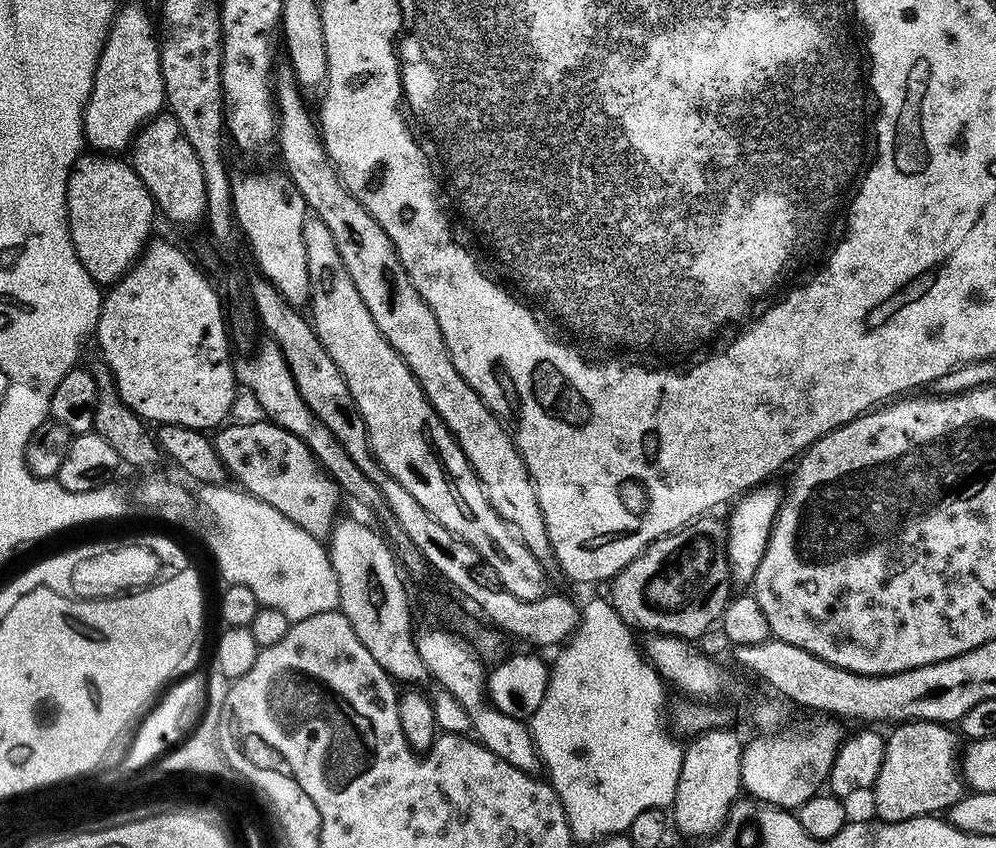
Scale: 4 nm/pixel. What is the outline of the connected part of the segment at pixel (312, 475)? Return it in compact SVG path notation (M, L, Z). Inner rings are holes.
M267 418L259 419L253 424L229 423L215 433L215 435L217 434L214 436L216 454L224 465L225 473L231 478L233 476L237 480L233 481L243 491L249 492L251 496L270 506L274 506L274 510L286 514L286 518L290 518L290 522L302 526L302 530L306 530L306 534L317 538L327 537L337 519L338 513L336 511L340 508L340 500L342 501L340 487L321 468L319 462L312 456L312 451L297 436L290 434L290 430L280 428Z

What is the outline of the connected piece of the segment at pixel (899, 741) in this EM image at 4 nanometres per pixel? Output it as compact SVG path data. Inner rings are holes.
M905 720L903 724L895 725L891 729L892 733L887 733L884 741L884 757L882 758L882 770L878 770L878 778L874 782L874 786L870 790L870 797L876 803L876 812L881 821L886 824L893 824L894 822L902 822L910 818L918 818L919 816L927 816L929 814L944 814L951 808L952 804L958 802L961 796L965 795L966 785L962 775L962 764L958 759L958 748L956 752L956 736L957 733L953 731L947 724L939 724L938 722L930 722L929 720Z

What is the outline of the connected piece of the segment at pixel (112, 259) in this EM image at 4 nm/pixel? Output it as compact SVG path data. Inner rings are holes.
M112 154L81 155L68 175L66 206L68 207L68 229L78 254L78 262L101 286L111 286L126 275L140 258L149 243L152 232L152 219L158 216L158 209L147 187L135 172L131 163L124 164Z

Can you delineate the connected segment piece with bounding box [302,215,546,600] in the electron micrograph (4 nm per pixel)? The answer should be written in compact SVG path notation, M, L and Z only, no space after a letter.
M309 215L302 226L302 242L306 244L306 270L310 276L310 321L320 345L330 354L330 358L338 366L342 378L346 378L346 386L350 386L350 394L354 394L354 402L366 422L368 441L376 460L406 491L450 534L462 538L476 551L485 565L492 567L492 572L497 576L499 587L506 589L514 598L523 600L536 600L545 595L544 567L537 562L534 554L526 550L520 537L509 528L508 523L497 514L490 506L486 494L480 485L480 479L474 474L466 454L457 446L456 439L448 433L448 427L442 418L430 406L422 386L410 374L406 362L382 338L382 330L374 326L374 318L370 318L370 310L366 310L366 302L358 295L358 286L346 274L346 266L342 266L342 254L338 254L338 246L334 246L334 234L318 217Z

